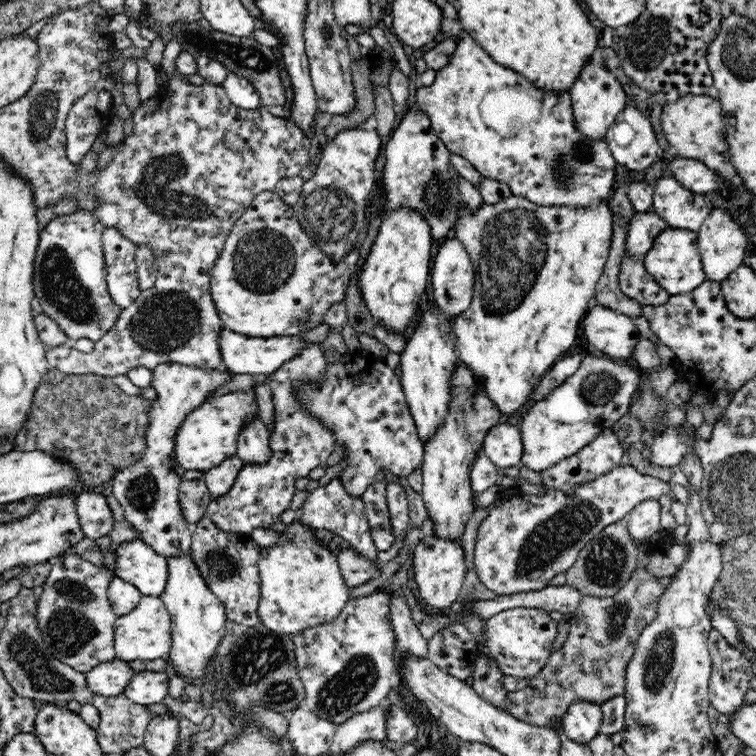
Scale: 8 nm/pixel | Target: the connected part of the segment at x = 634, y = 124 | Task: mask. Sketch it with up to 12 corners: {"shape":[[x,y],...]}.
{"shape":[[629,105],[605,142],[615,161],[645,170],[662,153],[650,120]]}

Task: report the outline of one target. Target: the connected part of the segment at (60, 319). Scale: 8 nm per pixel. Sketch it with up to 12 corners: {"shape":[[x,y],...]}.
{"shape":[[78,209],[39,236],[33,290],[72,344],[122,311],[104,225]]}

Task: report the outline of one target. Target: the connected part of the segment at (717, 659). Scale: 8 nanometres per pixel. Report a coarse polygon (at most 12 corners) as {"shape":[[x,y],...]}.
{"shape":[[709,633],[709,702],[730,716],[745,705],[750,659]]}

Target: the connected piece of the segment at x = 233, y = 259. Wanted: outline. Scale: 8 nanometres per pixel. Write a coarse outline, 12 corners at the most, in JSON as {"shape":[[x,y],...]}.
{"shape":[[275,190],[252,199],[210,273],[224,328],[291,337],[345,297]]}

